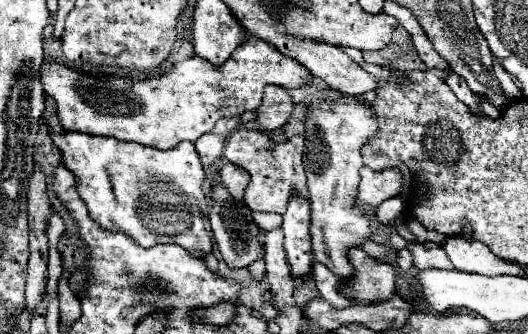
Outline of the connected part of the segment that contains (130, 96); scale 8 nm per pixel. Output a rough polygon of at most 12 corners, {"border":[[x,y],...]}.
{"border":[[247,33],[221,67],[93,77],[53,59],[41,83],[63,131],[155,149],[309,85]]}

